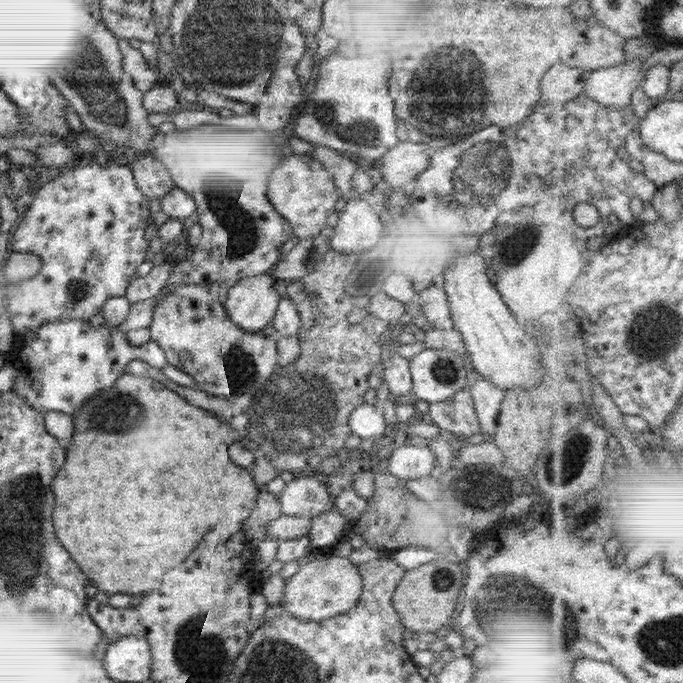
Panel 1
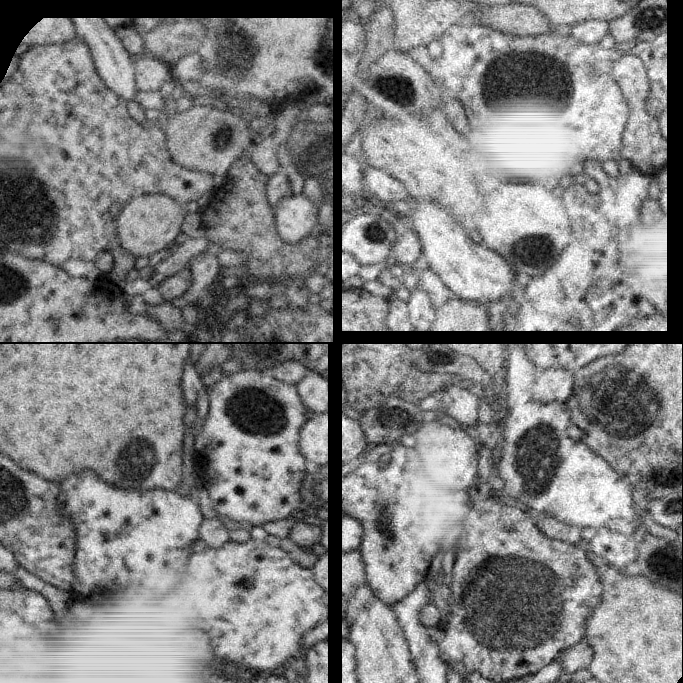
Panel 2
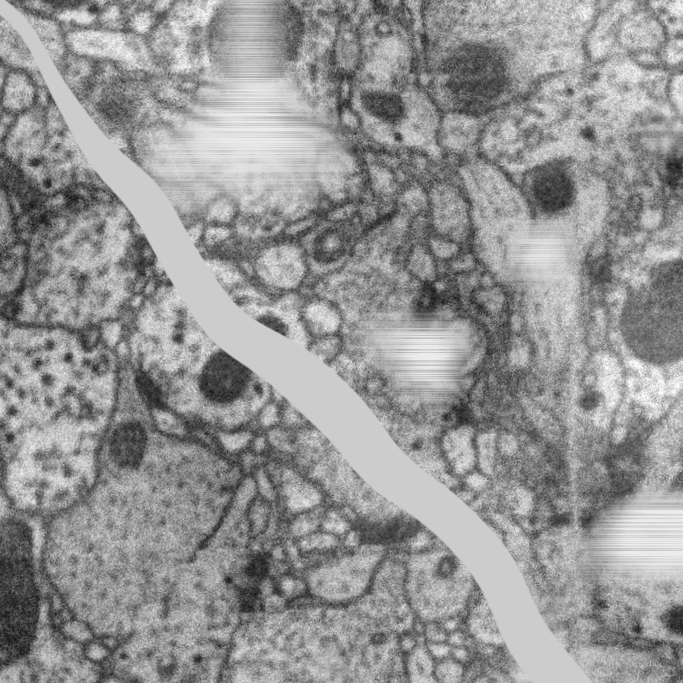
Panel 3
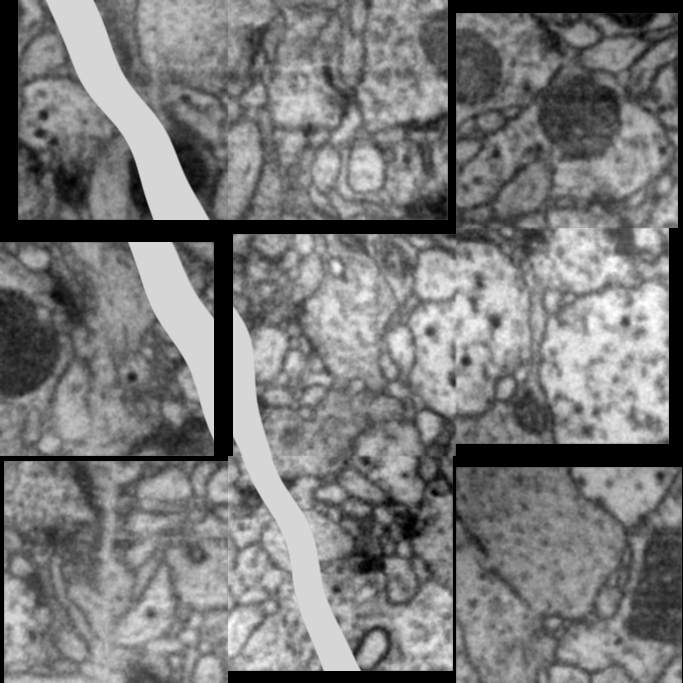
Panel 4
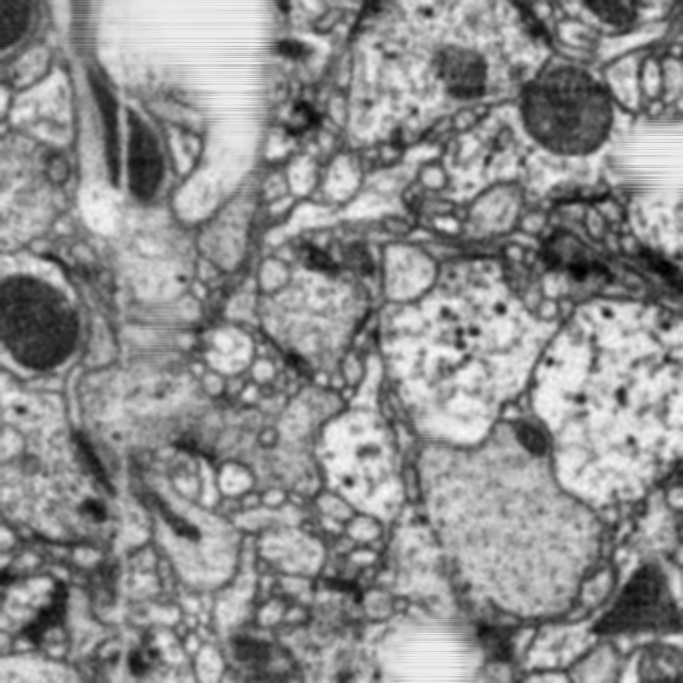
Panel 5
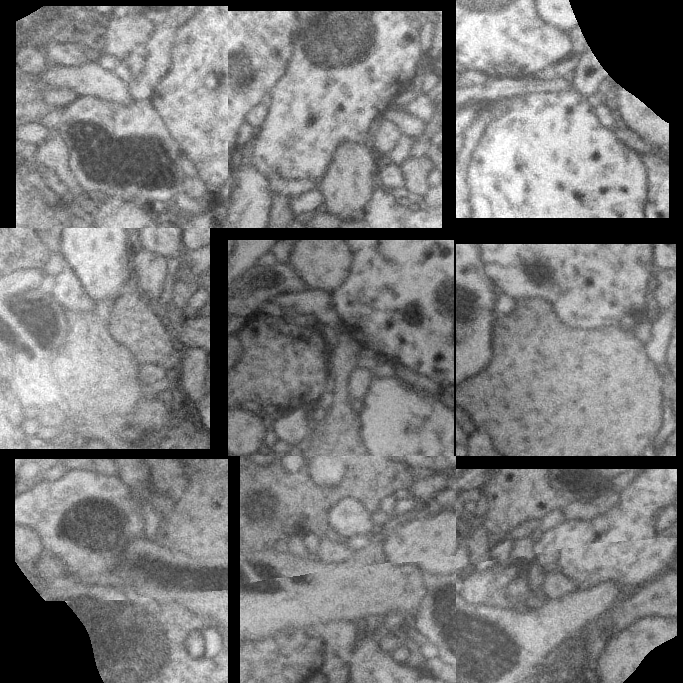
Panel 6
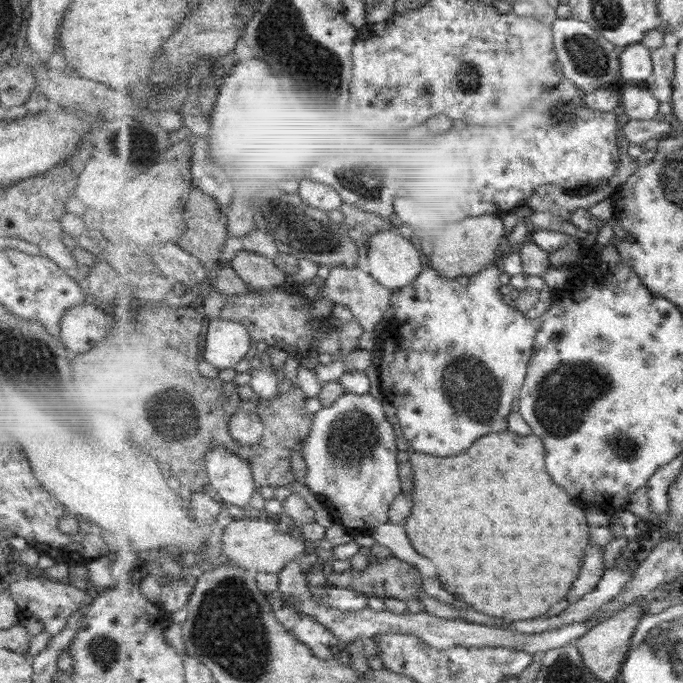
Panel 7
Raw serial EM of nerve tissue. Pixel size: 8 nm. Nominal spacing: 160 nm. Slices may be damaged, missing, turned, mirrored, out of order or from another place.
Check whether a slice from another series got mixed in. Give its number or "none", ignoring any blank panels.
none

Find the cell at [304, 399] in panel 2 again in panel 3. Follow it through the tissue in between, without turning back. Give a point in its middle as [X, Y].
[321, 318]

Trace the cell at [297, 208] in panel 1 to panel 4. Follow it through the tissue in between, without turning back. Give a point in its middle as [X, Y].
[368, 169]

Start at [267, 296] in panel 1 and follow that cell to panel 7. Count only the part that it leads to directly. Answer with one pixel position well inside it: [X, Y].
[395, 262]

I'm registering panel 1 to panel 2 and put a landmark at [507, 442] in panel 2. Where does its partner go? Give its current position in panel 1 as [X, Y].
[357, 159]

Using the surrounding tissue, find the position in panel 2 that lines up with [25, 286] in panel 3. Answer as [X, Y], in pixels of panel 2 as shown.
[204, 627]

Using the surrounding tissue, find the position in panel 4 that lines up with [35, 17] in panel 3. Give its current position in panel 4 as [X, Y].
[663, 26]

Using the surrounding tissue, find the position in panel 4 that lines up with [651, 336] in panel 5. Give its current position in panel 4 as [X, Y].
[645, 320]

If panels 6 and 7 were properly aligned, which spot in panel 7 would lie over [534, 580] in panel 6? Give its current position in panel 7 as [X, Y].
[337, 634]

